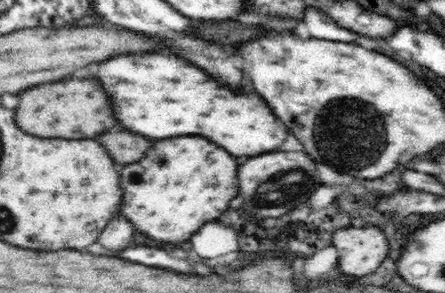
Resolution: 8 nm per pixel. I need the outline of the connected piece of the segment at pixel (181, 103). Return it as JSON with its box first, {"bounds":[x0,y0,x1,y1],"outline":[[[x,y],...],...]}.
{"bounds":[89,52,287,156],"outline":[[[157,52],[121,54],[97,64],[97,68],[89,72],[89,78],[101,82],[103,90],[111,98],[111,108],[117,122],[129,132],[141,136],[151,136],[157,140],[187,134],[205,136],[233,156],[257,156],[257,152],[279,150],[287,136],[287,130],[277,124],[273,112],[269,112],[269,108],[265,108],[257,96],[251,92],[245,92],[245,96],[233,96],[233,92],[225,92],[225,88],[213,84],[213,80],[209,80],[209,76],[205,76],[205,72],[201,72],[197,66],[191,66],[177,56],[163,56]]]}

